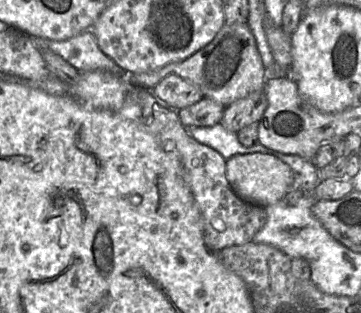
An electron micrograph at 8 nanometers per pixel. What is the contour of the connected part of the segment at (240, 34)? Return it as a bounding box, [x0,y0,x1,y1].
[130,22,266,107]

